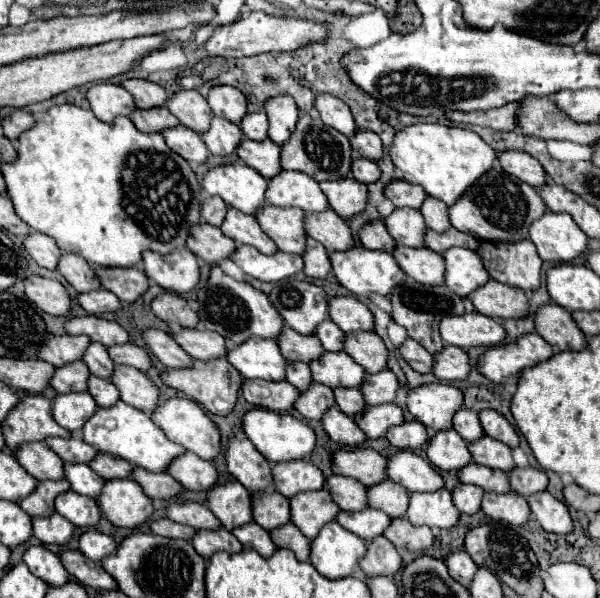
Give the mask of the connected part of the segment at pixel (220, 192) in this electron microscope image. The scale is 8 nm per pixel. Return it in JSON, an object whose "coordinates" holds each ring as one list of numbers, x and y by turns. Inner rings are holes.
{"coordinates":[[242,162,210,168,200,184,206,194,220,196,228,206,238,208,244,214,256,214,256,208,266,204,264,192,268,180]]}

